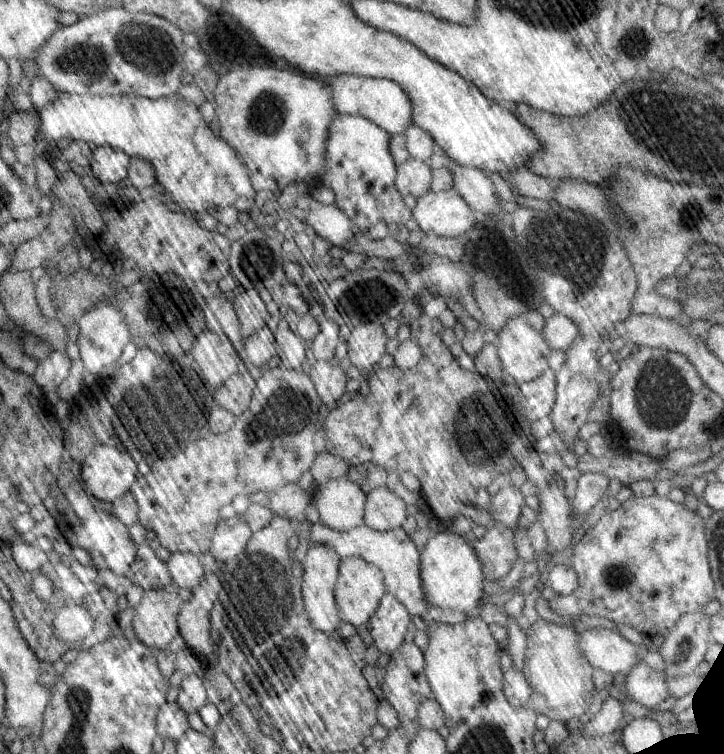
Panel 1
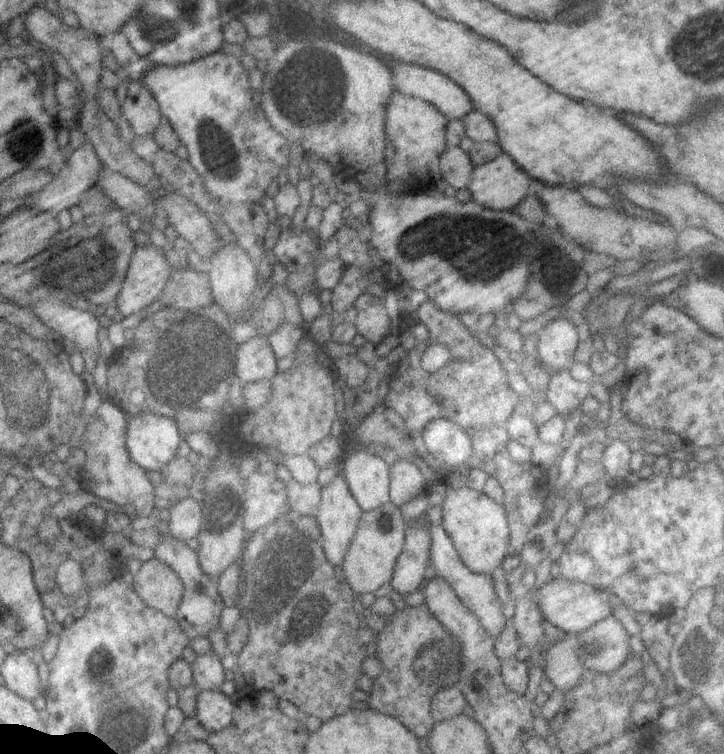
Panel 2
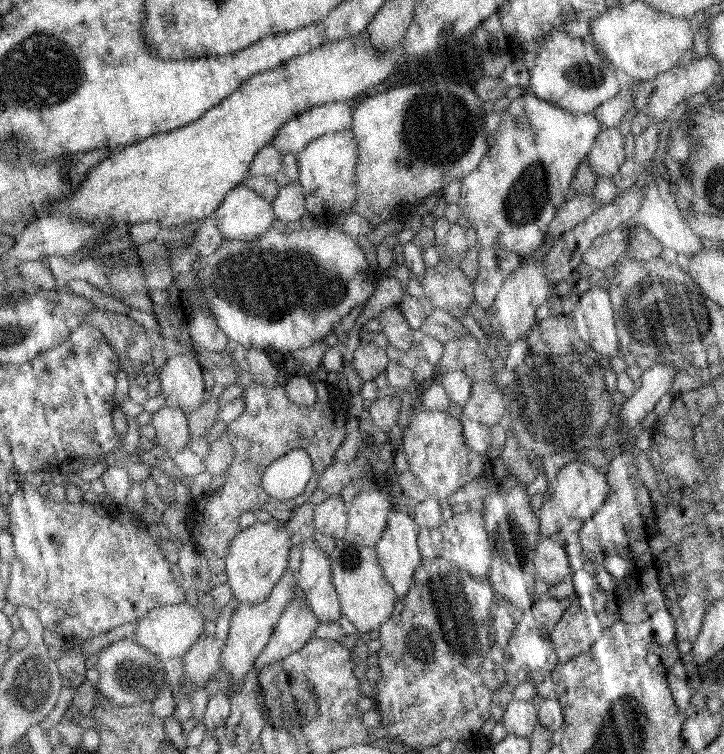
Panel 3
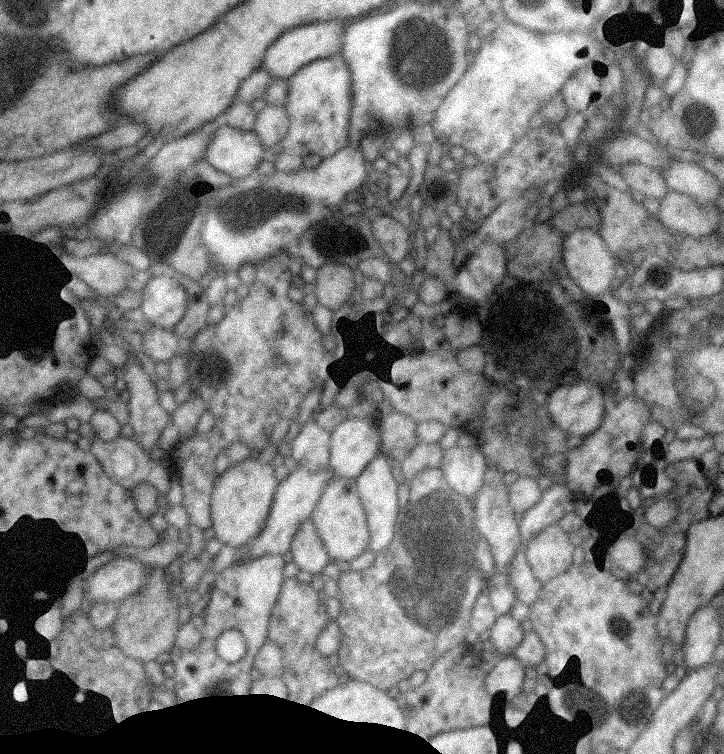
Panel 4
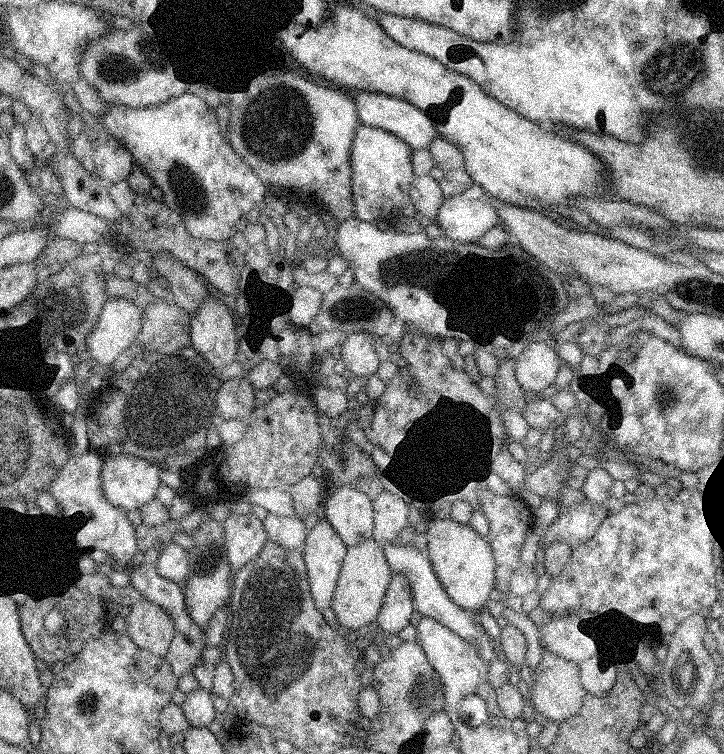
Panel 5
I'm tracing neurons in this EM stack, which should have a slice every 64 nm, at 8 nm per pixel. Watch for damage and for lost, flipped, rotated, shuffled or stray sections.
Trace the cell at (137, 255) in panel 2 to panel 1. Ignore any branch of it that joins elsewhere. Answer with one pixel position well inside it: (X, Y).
(104, 333)

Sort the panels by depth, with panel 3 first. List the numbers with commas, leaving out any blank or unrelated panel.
3, 2, 5, 4, 1

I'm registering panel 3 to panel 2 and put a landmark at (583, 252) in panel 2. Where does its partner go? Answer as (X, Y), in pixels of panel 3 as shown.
(163, 281)

